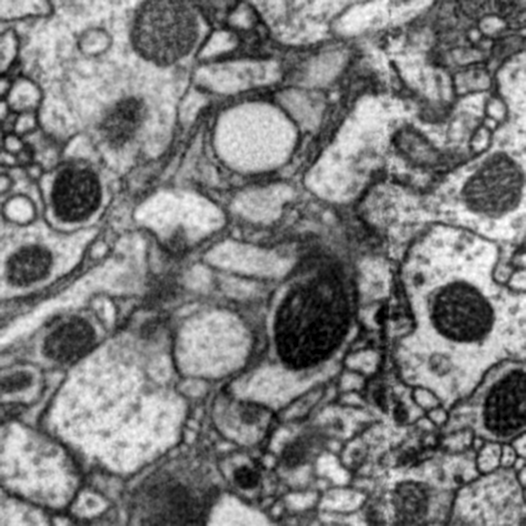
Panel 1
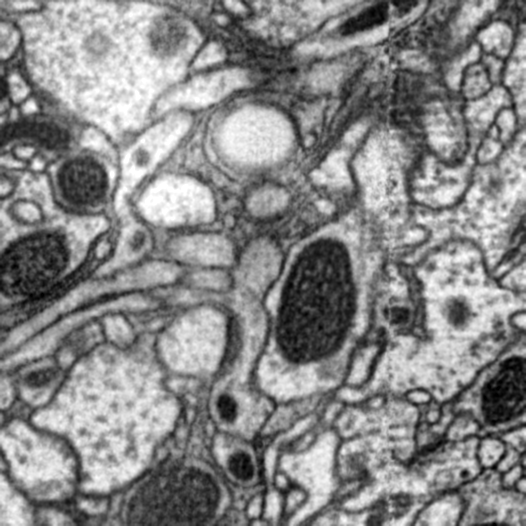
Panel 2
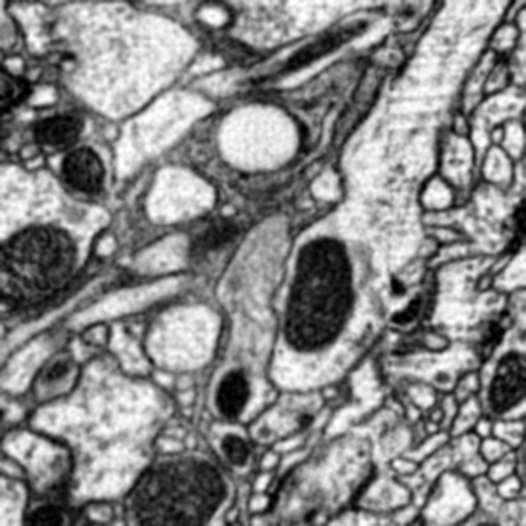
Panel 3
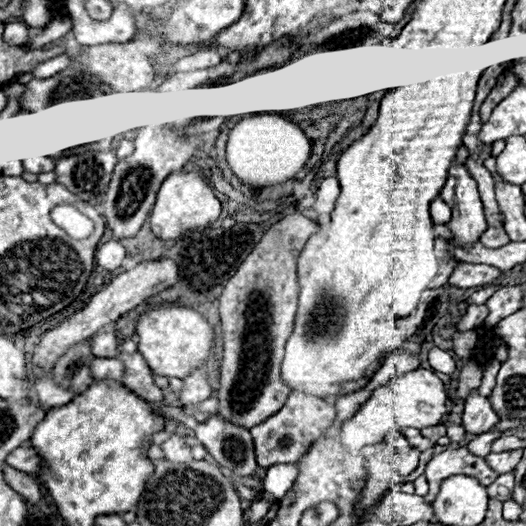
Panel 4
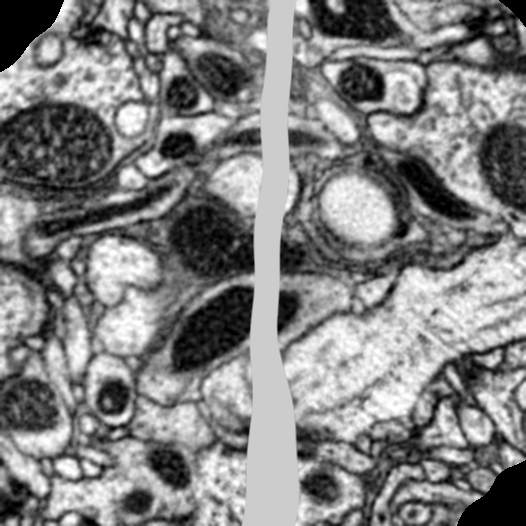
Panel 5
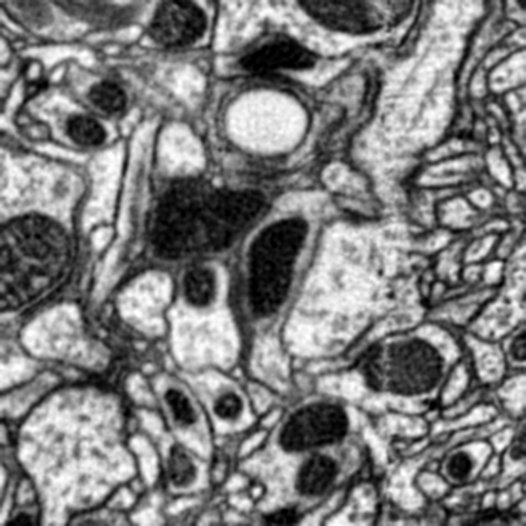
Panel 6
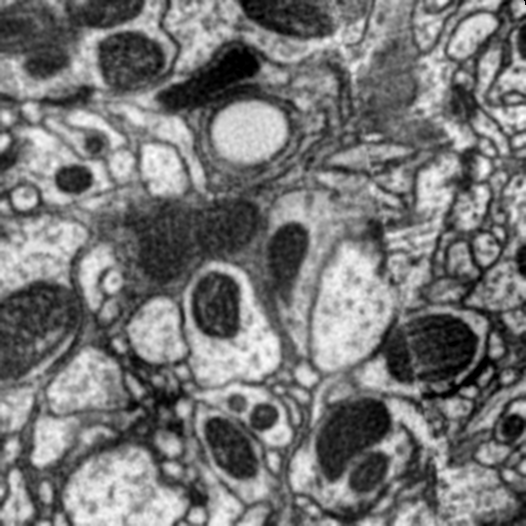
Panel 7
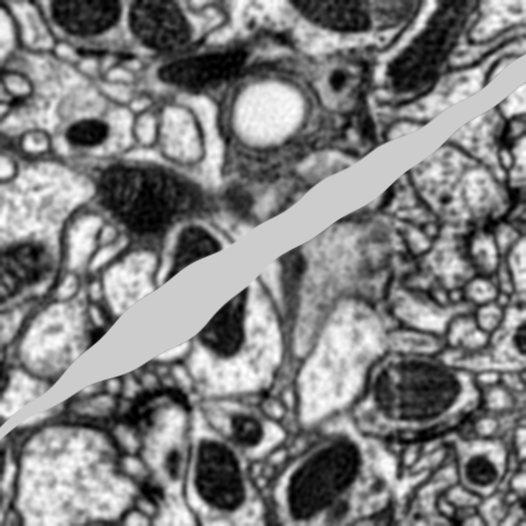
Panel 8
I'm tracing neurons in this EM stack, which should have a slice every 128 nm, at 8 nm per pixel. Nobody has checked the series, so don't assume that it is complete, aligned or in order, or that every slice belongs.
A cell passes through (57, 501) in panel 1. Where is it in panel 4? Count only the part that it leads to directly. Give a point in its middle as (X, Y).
(26, 460)

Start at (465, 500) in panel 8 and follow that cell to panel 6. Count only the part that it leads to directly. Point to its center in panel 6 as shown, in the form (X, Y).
(434, 484)

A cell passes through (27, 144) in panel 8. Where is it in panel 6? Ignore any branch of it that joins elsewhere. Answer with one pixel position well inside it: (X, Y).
(36, 132)

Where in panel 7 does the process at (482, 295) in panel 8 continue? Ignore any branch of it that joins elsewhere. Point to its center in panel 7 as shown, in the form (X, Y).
(452, 235)

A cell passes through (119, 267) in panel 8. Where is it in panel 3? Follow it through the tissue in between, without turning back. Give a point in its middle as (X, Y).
(184, 337)

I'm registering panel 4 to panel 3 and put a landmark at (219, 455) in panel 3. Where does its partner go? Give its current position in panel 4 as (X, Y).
(222, 468)

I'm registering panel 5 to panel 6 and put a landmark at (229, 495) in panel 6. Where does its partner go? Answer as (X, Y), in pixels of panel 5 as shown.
(58, 459)

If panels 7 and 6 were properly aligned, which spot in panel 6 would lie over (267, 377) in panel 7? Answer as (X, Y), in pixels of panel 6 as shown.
(240, 363)

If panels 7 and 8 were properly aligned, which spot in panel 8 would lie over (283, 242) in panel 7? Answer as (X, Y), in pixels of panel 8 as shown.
(295, 259)

